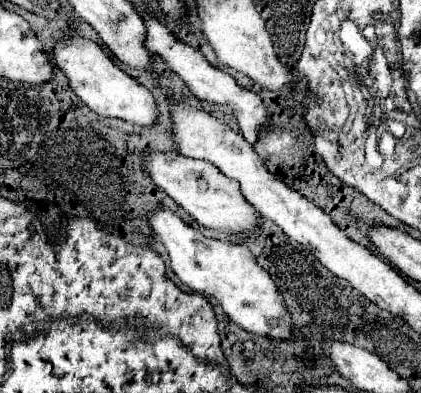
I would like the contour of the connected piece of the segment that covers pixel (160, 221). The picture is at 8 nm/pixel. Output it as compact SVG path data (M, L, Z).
M166 208L148 212L148 224L166 246L172 270L182 284L186 284L194 292L200 292L220 302L230 320L236 322L246 332L278 340L286 340L292 336L292 332L286 332L290 318L282 302L282 296L276 294L274 280L268 276L264 268L256 264L254 256L244 246L206 238L198 230L188 226L180 216L176 216Z

